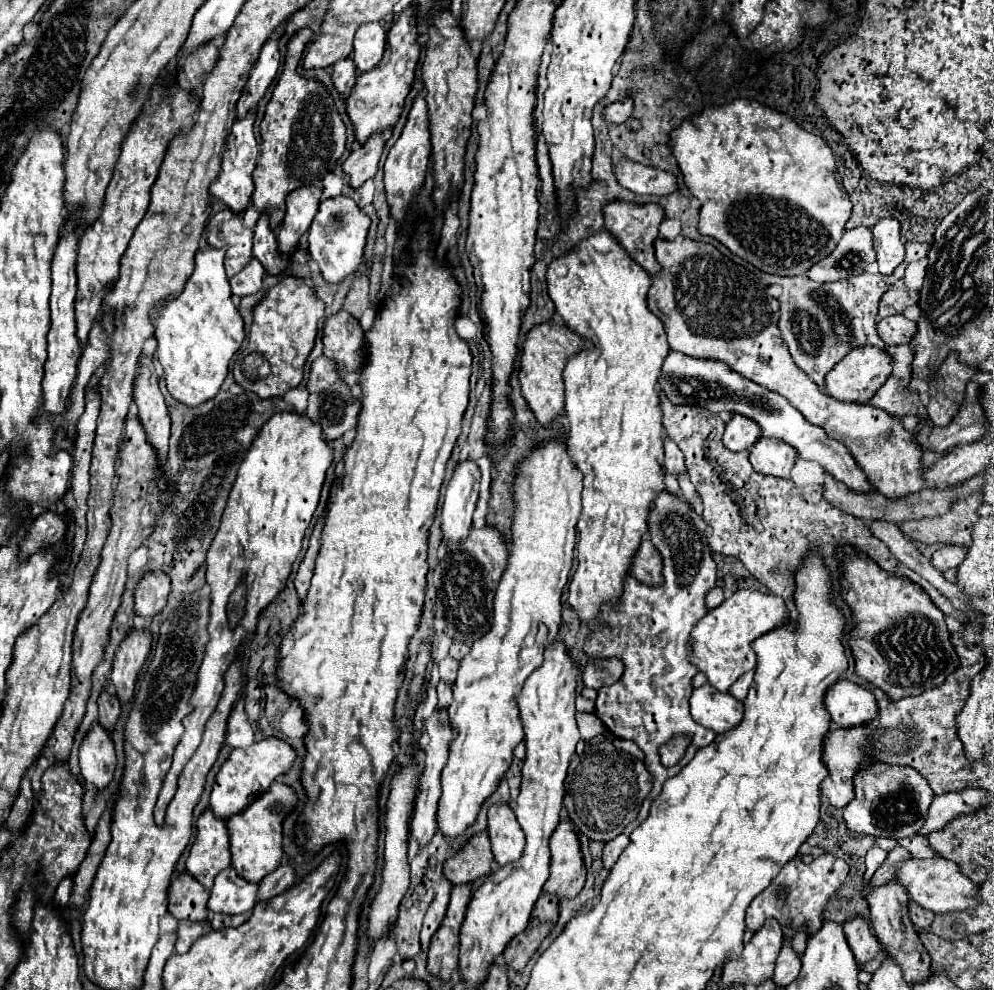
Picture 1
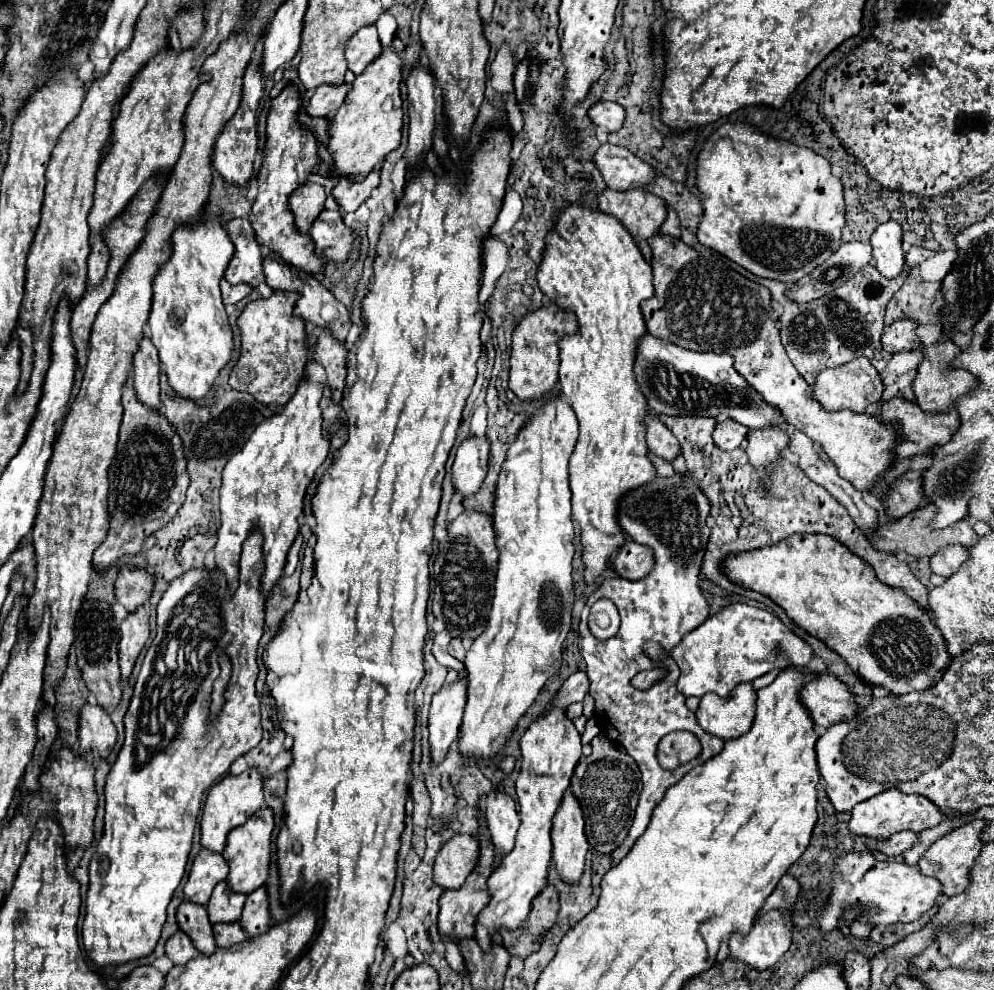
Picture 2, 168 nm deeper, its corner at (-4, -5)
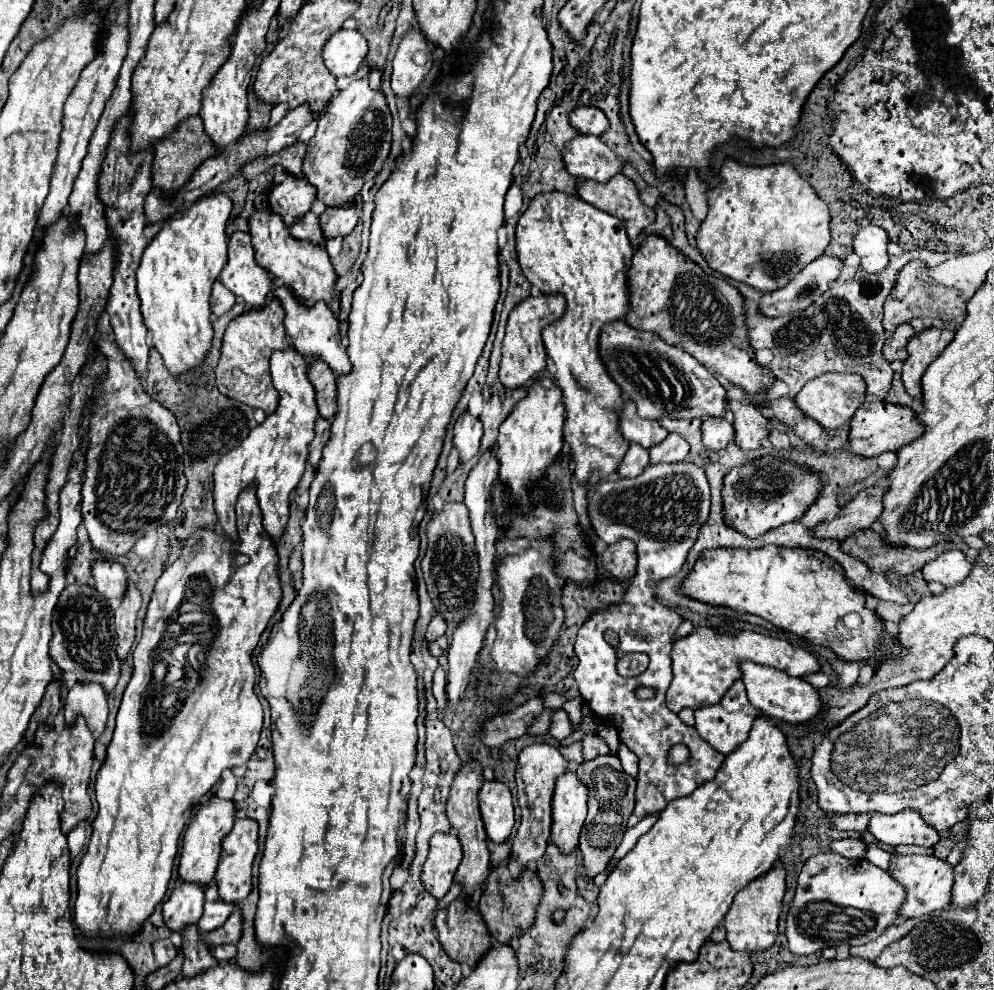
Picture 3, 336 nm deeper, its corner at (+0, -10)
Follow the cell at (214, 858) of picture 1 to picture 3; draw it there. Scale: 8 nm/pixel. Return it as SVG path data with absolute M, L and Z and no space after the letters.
M181 884L163 904L163 920L167 928L175 934L181 934L187 926L197 924L203 912L203 886L199 884Z

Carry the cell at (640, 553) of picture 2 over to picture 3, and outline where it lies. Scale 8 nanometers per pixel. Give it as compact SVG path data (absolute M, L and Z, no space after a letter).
M619 540L601 554L603 570L617 582L629 582L635 576L637 552L631 540Z

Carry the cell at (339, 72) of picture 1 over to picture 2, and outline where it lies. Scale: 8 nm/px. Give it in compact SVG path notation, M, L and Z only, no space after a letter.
M341 83L341 85L321 85L315 89L311 101L307 103L307 113L315 115L315 117L333 117L337 113L337 109L341 107L341 103L345 101L349 93L349 85Z

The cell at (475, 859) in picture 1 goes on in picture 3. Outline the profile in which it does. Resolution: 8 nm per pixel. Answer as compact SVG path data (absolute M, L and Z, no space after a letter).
M453 832L433 834L429 840L429 856L421 870L421 884L437 900L449 892L457 866L463 858L461 844Z

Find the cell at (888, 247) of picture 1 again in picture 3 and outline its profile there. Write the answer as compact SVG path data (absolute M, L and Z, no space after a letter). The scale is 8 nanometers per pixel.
M869 224L857 232L853 238L853 252L861 258L861 266L867 272L881 272L889 262L887 256L889 236L881 226Z

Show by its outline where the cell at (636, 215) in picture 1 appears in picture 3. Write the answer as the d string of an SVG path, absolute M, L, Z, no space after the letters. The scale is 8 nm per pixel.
M615 174L611 180L607 180L607 184L601 184L601 182L593 182L593 180L579 180L577 184L577 194L579 198L583 198L585 202L589 202L591 206L619 218L627 230L627 236L633 244L633 248L639 246L639 234L645 226L649 226L651 222L655 222L655 212L653 208L645 206L641 200L639 200L639 192L637 192L637 186L633 180L629 180L625 174Z

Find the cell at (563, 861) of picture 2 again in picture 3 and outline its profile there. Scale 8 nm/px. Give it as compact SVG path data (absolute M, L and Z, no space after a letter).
M567 770L555 780L553 796L553 826L551 840L561 844L561 852L577 848L579 832L587 816L587 786L581 784L573 770Z

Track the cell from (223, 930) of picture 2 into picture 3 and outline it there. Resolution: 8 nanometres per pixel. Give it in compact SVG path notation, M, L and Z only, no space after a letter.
M221 944L221 946L213 946L211 954L221 962L221 960L233 960L237 954L237 948L233 944Z

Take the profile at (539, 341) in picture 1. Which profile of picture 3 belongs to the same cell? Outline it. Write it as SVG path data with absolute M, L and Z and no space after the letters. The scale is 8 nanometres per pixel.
M561 294L529 296L511 310L501 348L501 364L499 364L501 384L505 384L507 388L517 388L537 378L537 374L545 368L545 348L541 340L541 330L545 328L545 324L561 318L563 310L565 310L565 300Z

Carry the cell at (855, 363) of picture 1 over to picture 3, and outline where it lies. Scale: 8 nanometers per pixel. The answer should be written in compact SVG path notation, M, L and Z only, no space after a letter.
M823 374L809 380L799 394L795 396L797 408L801 408L803 416L817 420L823 428L845 428L853 418L855 410L865 402L865 382L853 374Z

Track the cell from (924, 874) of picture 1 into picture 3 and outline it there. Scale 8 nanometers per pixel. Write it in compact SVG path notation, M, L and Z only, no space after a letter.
M831 852L811 856L805 862L803 870L799 872L797 890L785 920L787 948L797 956L807 956L823 948L837 948L843 942L847 942L849 946L867 944L875 940L881 932L885 932L887 926L893 924L893 920L897 918L897 908L901 906L903 898L905 898L905 890L901 890L901 886L889 876L889 872L877 868L867 860L849 860Z

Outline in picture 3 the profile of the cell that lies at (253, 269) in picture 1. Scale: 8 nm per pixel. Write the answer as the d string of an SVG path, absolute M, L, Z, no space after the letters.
M217 280L211 290L211 312L215 316L223 316L231 310L233 304L235 304L235 296Z

